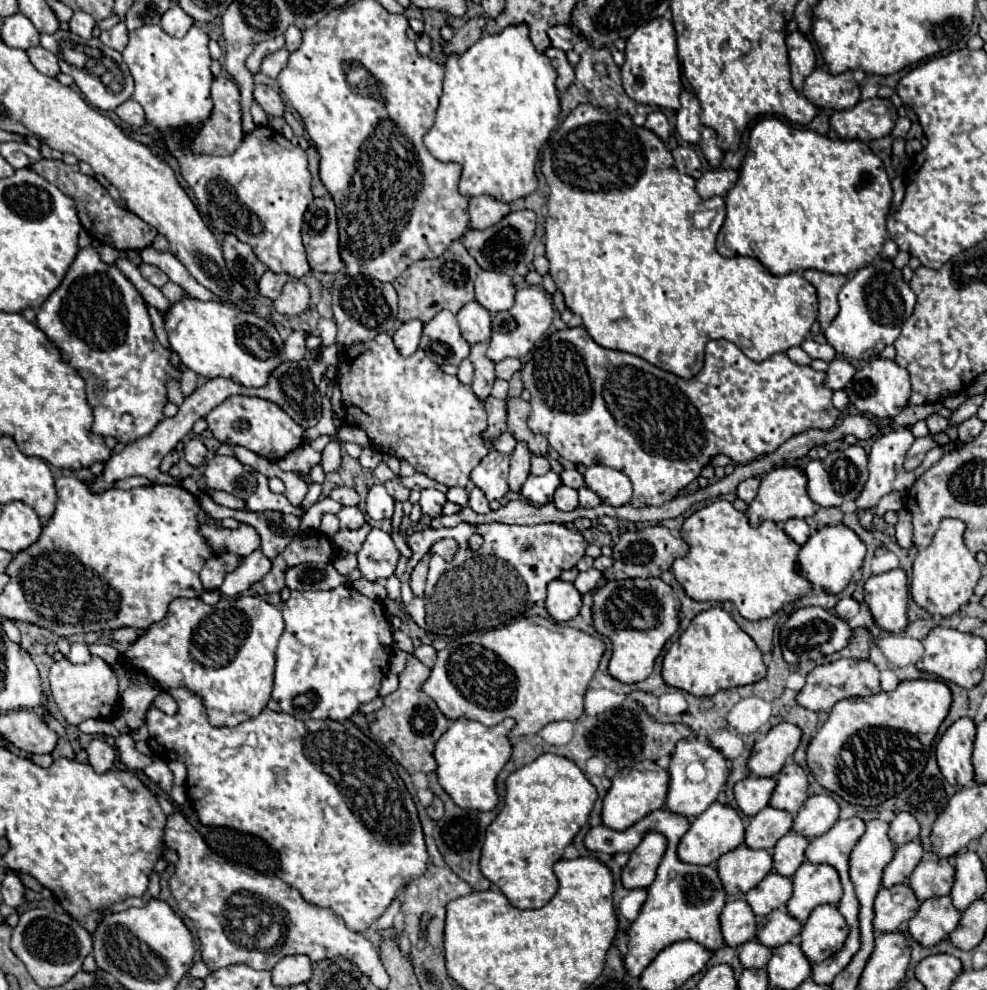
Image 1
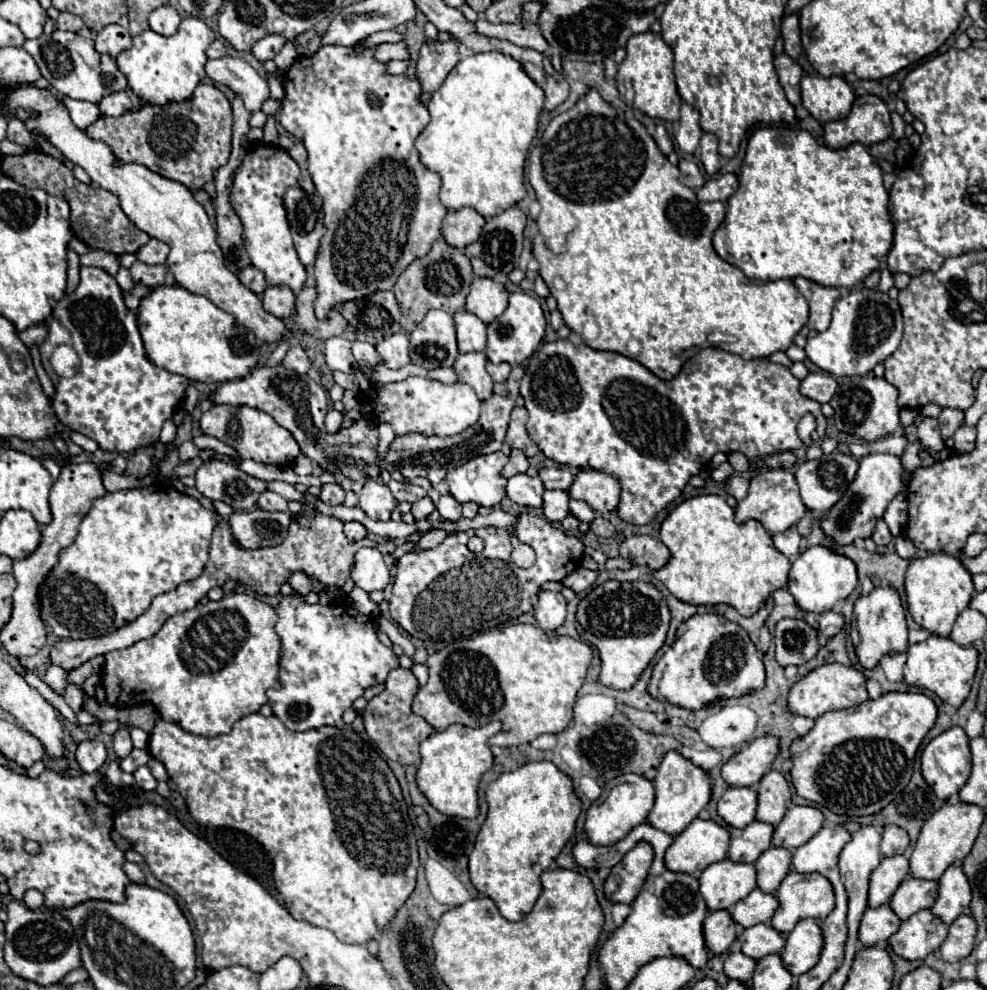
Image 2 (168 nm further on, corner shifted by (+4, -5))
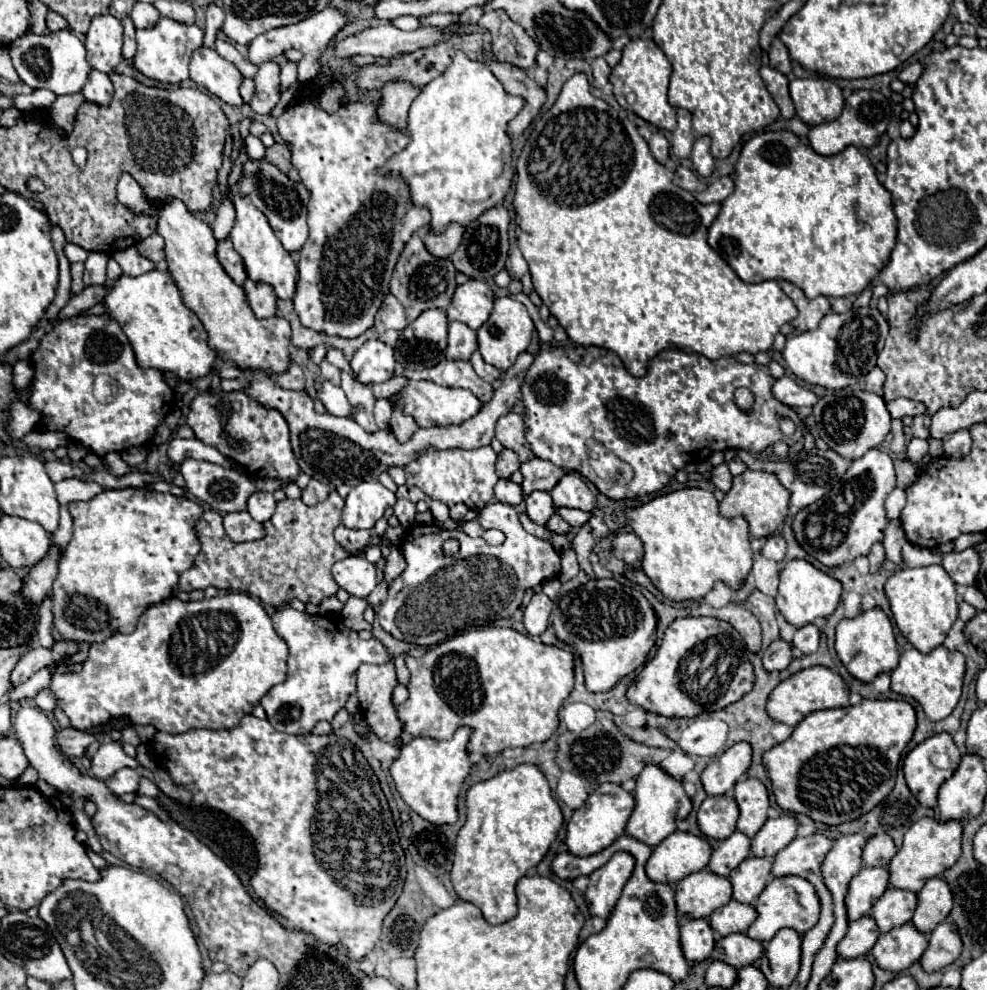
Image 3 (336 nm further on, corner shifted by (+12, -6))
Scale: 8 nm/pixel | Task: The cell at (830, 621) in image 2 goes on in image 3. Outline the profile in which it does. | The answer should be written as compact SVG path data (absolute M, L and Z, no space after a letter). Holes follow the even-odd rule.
M807 624L803 628L799 628L791 640L791 644L801 650L803 654L811 654L817 650L819 646L819 638L821 638L821 630L815 624Z

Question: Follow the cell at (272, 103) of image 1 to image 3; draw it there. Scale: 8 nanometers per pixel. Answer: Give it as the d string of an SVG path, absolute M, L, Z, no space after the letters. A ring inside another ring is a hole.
M201 46L193 52L191 80L197 86L207 88L219 100L231 106L243 106L243 98L239 94L243 76L233 62L221 58L215 50Z

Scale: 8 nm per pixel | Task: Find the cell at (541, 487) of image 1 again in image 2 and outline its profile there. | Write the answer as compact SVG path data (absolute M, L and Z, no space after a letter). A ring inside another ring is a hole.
M515 475L507 481L507 497L523 507L541 507L541 495L545 487L537 477Z

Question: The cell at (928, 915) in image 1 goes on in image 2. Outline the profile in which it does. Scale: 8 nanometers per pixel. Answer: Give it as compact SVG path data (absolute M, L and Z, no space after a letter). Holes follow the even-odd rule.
M925 909L901 923L899 931L891 935L889 947L895 955L909 961L925 959L945 941L947 929L949 927L945 923L941 923L929 909Z

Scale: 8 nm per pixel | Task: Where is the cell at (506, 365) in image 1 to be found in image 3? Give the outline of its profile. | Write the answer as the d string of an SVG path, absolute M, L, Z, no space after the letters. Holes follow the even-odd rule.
M475 352L475 354L471 356L471 364L473 364L473 368L475 368L477 376L479 376L479 378L483 378L485 382L489 382L489 384L491 384L493 380L501 378L501 370L497 370L495 366L491 366L491 364L483 362L483 358L481 358L481 354L479 354L479 352Z

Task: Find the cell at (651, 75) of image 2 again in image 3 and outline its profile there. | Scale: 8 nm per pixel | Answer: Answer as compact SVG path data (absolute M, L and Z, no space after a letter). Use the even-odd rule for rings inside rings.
M633 38L623 48L623 58L611 70L609 82L613 84L613 94L621 108L627 108L657 126L659 130L675 130L675 108L667 102L667 86L671 78L671 64L663 50L653 40Z

